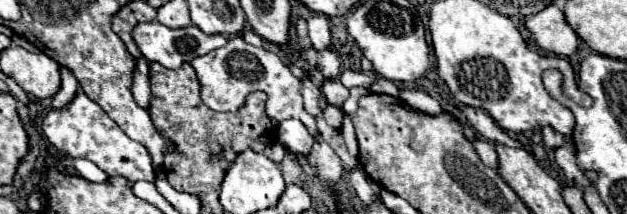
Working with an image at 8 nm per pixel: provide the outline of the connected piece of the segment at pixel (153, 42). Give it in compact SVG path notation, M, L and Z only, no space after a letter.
M149 21L149 23L139 23L133 31L133 39L141 51L141 55L147 59L147 61L155 61L155 63L161 63L163 67L167 69L179 69L183 63L189 63L193 61L195 57L199 55L205 55L209 51L215 51L219 47L223 47L229 37L223 37L223 35L209 35L209 33L203 33L197 25L189 25L189 27L181 27L181 29L171 29L171 27L165 27L161 25L159 21Z

